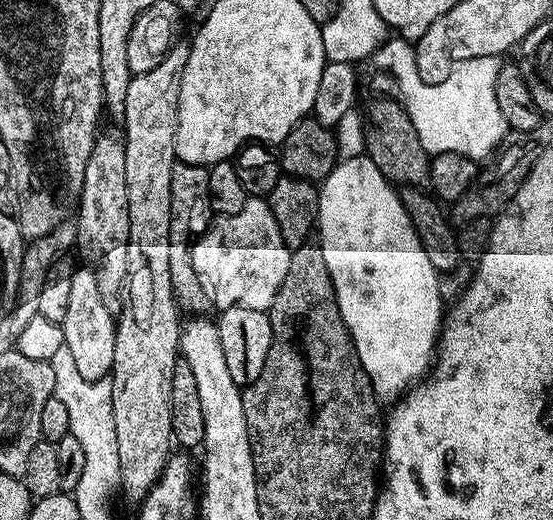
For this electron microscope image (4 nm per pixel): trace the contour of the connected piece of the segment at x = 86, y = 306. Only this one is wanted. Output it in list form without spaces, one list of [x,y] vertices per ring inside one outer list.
[[[78,269],[71,279],[70,300],[67,303],[66,318],[60,322],[65,337],[65,346],[71,350],[71,357],[83,380],[97,382],[108,379],[115,356],[115,318],[105,308],[106,297],[97,287],[97,277],[91,271]]]

